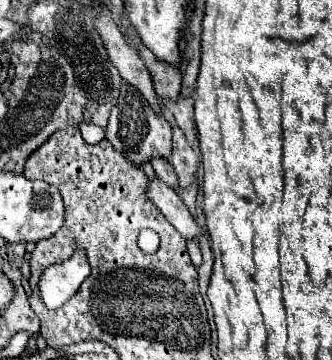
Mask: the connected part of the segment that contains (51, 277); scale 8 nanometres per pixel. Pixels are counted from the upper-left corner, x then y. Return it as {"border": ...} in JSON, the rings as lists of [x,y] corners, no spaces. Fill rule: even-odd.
{"border":[[[77,248],[65,265],[51,265],[39,280],[39,291],[49,309],[59,309],[79,289],[81,281],[89,277],[91,267],[85,251]]]}

